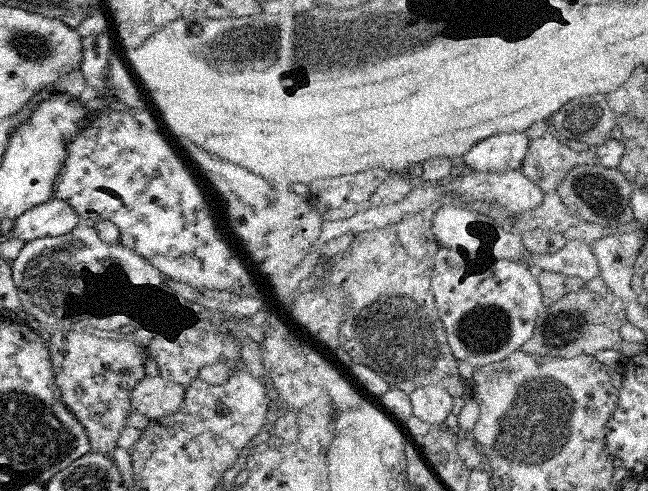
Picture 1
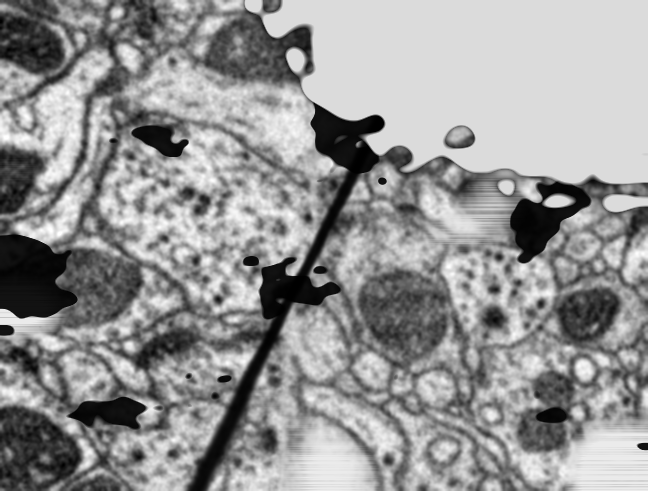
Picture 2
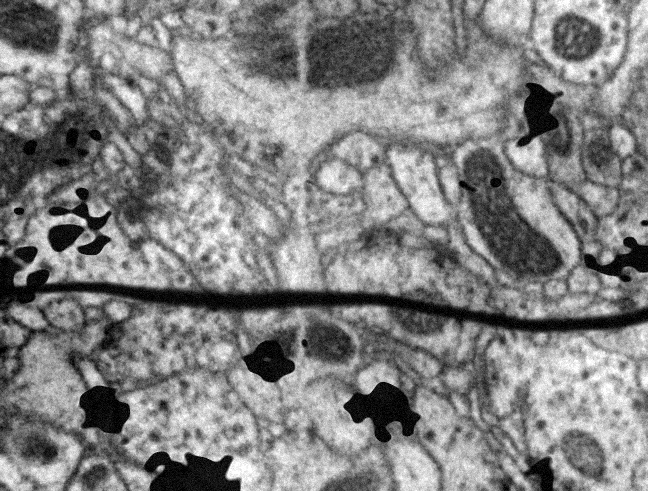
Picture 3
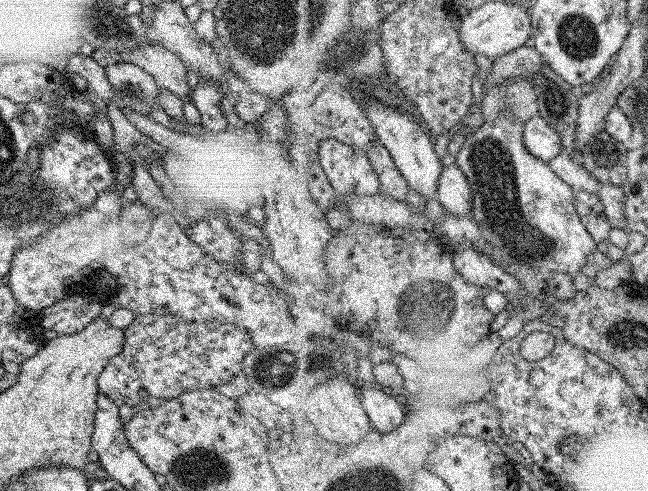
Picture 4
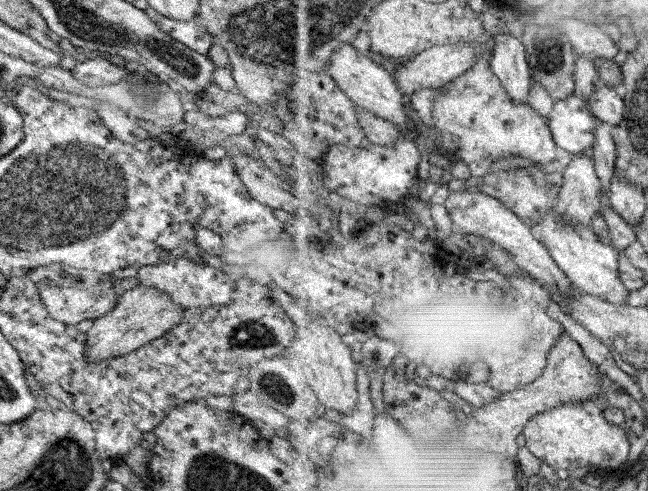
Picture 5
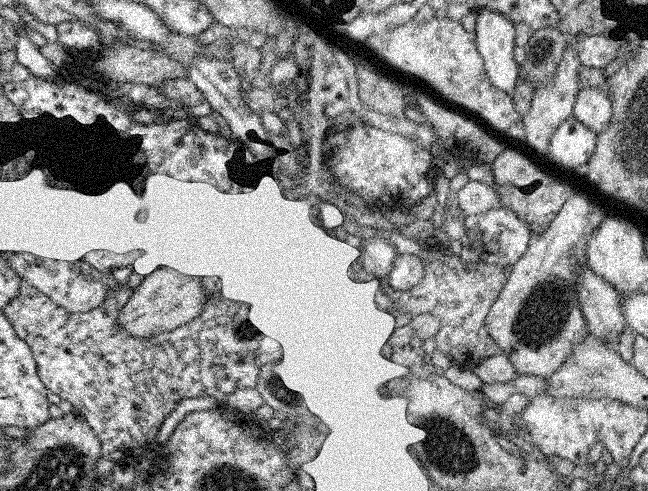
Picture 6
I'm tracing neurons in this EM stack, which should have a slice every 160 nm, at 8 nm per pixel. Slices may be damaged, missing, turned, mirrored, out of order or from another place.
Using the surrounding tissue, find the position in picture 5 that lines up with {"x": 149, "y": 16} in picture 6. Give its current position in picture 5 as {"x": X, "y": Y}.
{"x": 139, "y": 29}

